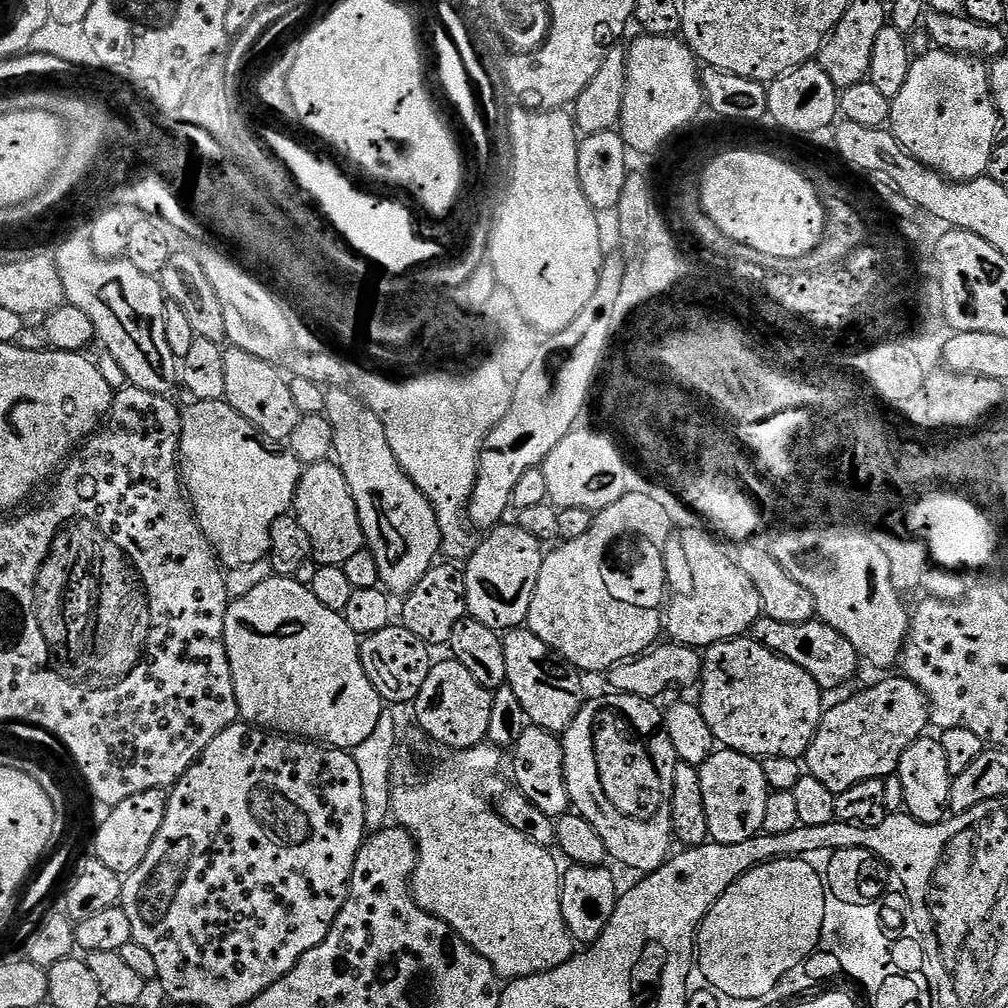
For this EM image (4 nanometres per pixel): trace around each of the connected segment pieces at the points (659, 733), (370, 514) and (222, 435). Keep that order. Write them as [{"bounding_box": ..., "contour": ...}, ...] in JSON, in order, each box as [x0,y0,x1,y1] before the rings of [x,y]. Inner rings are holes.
[{"bounding_box":[560,692,678,874],"contour":[[[612,692],[607,695],[596,696],[593,700],[592,697],[585,699],[584,705],[581,706],[574,718],[574,722],[570,722],[570,726],[562,733],[560,745],[564,755],[566,790],[570,794],[572,808],[582,818],[586,818],[586,822],[590,822],[590,826],[594,826],[594,830],[598,830],[598,838],[602,838],[602,842],[606,842],[606,850],[613,861],[616,859],[618,863],[625,864],[626,867],[640,872],[636,874],[656,872],[662,867],[665,860],[669,859],[670,853],[673,851],[672,844],[674,845],[672,795],[674,794],[674,770],[678,763],[676,751],[674,746],[670,746],[670,738],[664,729],[664,712],[657,708],[651,699],[642,696],[627,696],[621,692]]]},{"bounding_box":[323,387,441,594],"contour":[[[329,387],[324,397],[323,415],[336,431],[334,460],[344,471],[350,494],[354,494],[354,506],[358,506],[365,545],[378,562],[380,584],[389,593],[407,594],[441,555],[436,511],[422,490],[410,482],[398,458],[394,458],[394,450],[390,450],[390,442],[378,414],[374,414],[374,410],[366,407],[355,391],[347,387]]]},{"bounding_box":[180,400,302,569],"contour":[[[198,400],[189,405],[180,418],[180,466],[186,495],[202,534],[212,543],[225,569],[267,560],[270,526],[279,516],[289,515],[296,498],[302,471],[300,459],[290,450],[279,452],[273,441],[261,436],[253,424],[223,400]]]}]

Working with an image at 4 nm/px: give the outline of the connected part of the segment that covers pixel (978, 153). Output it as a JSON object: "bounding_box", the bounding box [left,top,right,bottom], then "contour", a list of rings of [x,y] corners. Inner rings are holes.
{"bounding_box":[891,51,1001,180],"contour":[[[931,51],[913,59],[910,74],[906,74],[906,86],[902,86],[902,94],[891,101],[892,137],[918,162],[922,162],[927,168],[933,168],[935,172],[941,172],[947,179],[976,180],[988,171],[992,151],[998,143],[997,129],[1001,122],[992,97],[989,65],[974,56]]]}

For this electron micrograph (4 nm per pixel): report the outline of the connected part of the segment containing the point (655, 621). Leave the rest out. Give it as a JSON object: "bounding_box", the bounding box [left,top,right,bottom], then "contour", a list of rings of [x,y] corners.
{"bounding_box":[526,508,662,673],"contour":[[[603,508],[593,515],[590,530],[573,540],[563,541],[553,552],[549,551],[542,562],[542,574],[538,574],[538,586],[534,586],[534,598],[530,598],[530,610],[526,627],[533,632],[546,646],[550,646],[563,659],[580,669],[581,673],[607,673],[615,664],[625,660],[634,660],[644,655],[662,636],[662,612],[659,607],[646,610],[625,606],[625,604],[604,604],[604,588],[600,588],[600,563],[604,557],[604,547],[612,540],[614,530],[612,522],[617,513],[610,508]]]}

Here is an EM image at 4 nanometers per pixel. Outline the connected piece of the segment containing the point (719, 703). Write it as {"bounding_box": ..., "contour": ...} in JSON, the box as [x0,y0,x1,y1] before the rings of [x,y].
{"bounding_box":[698,638,826,760],"contour":[[[751,638],[727,640],[707,649],[702,656],[699,688],[698,703],[702,718],[706,718],[706,723],[710,725],[717,745],[729,752],[741,752],[757,758],[777,756],[800,760],[807,757],[810,742],[826,711],[825,693],[818,682],[814,682],[814,678],[802,670],[802,666],[794,666],[794,662],[782,658],[777,652],[771,652],[765,644]]]}

